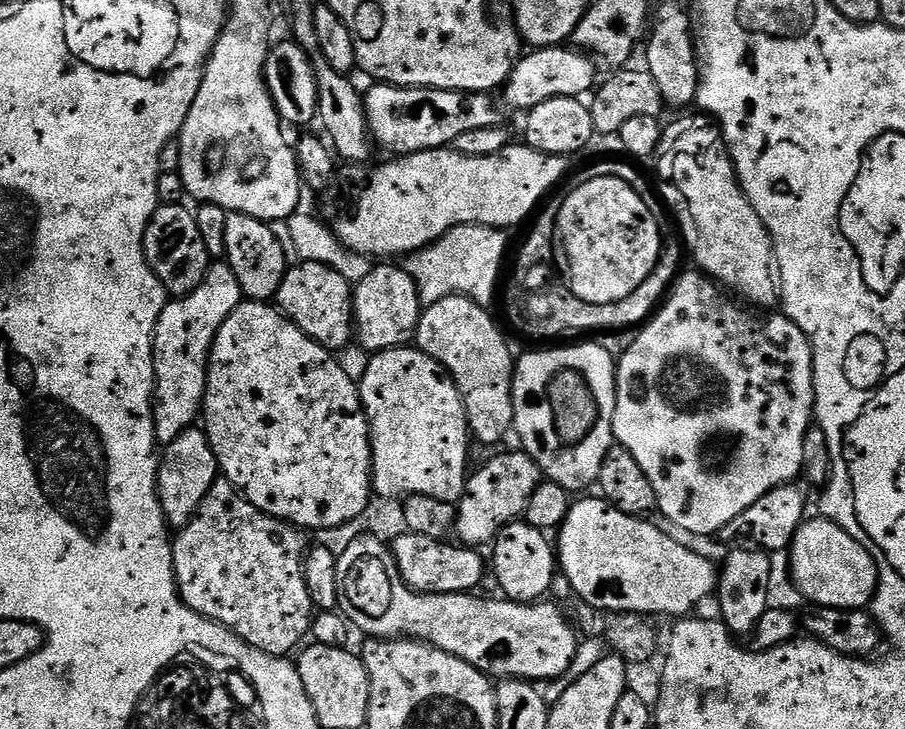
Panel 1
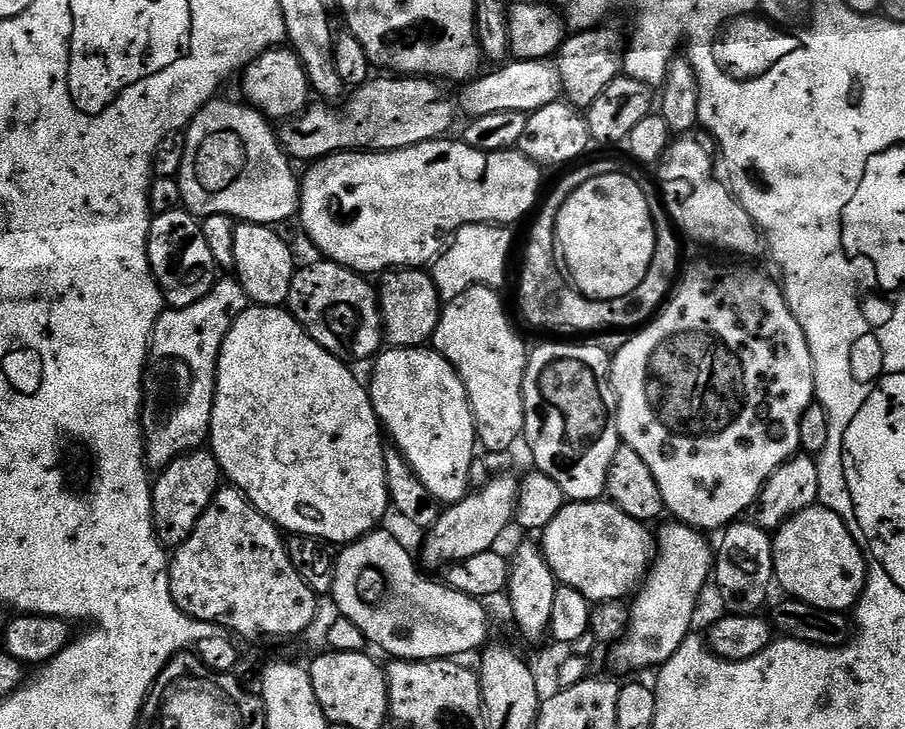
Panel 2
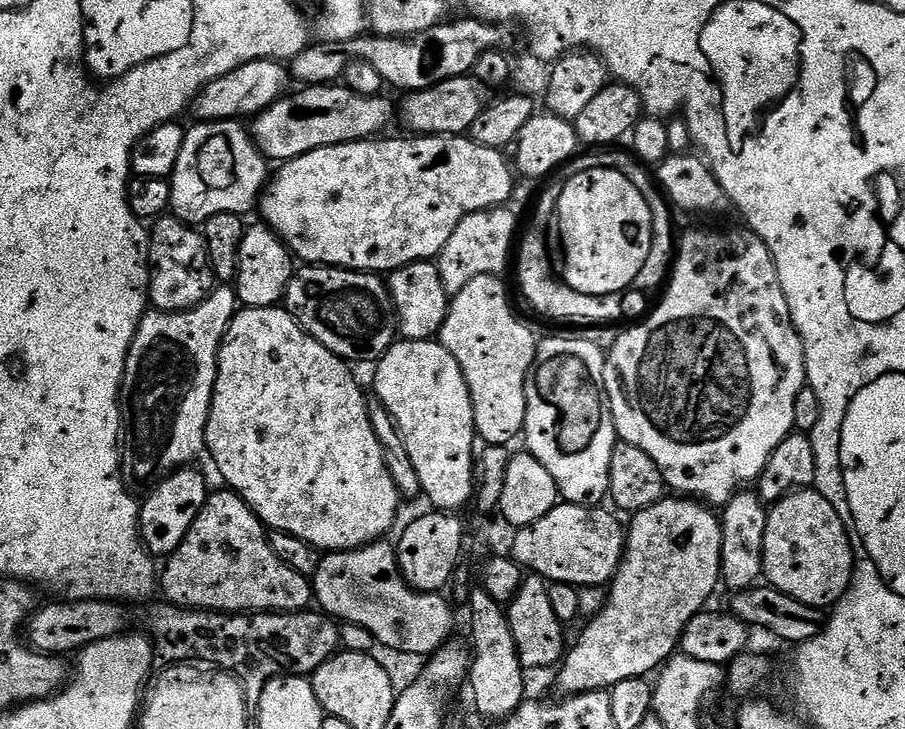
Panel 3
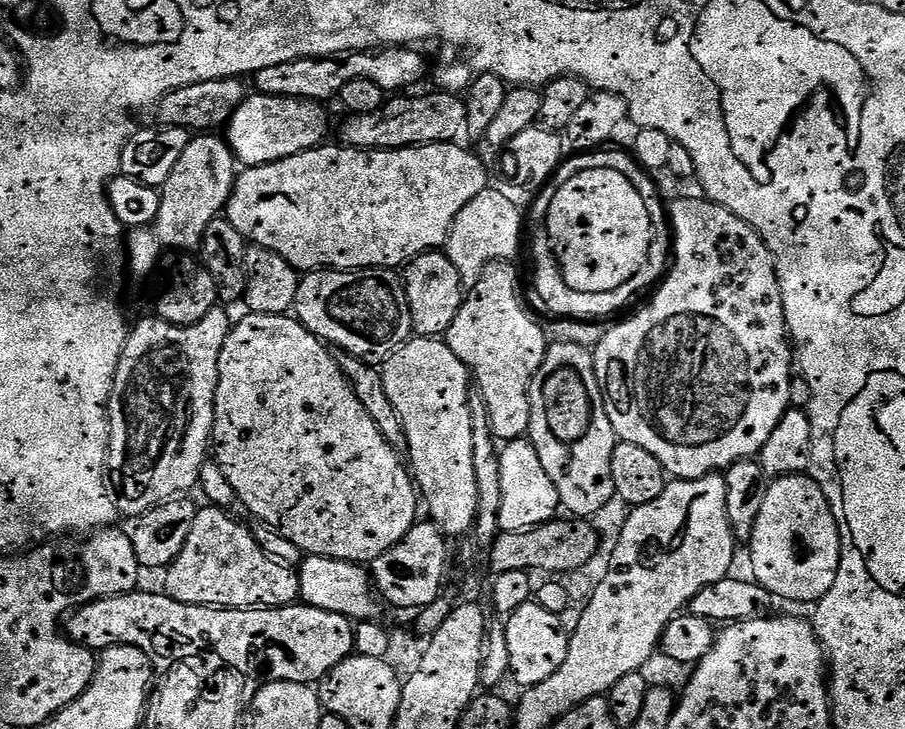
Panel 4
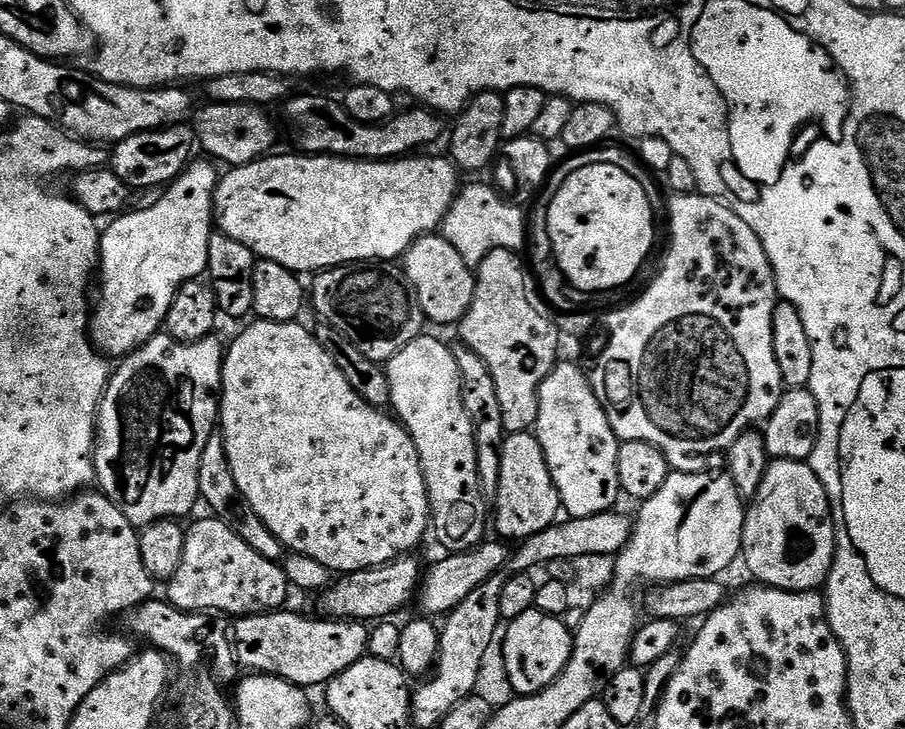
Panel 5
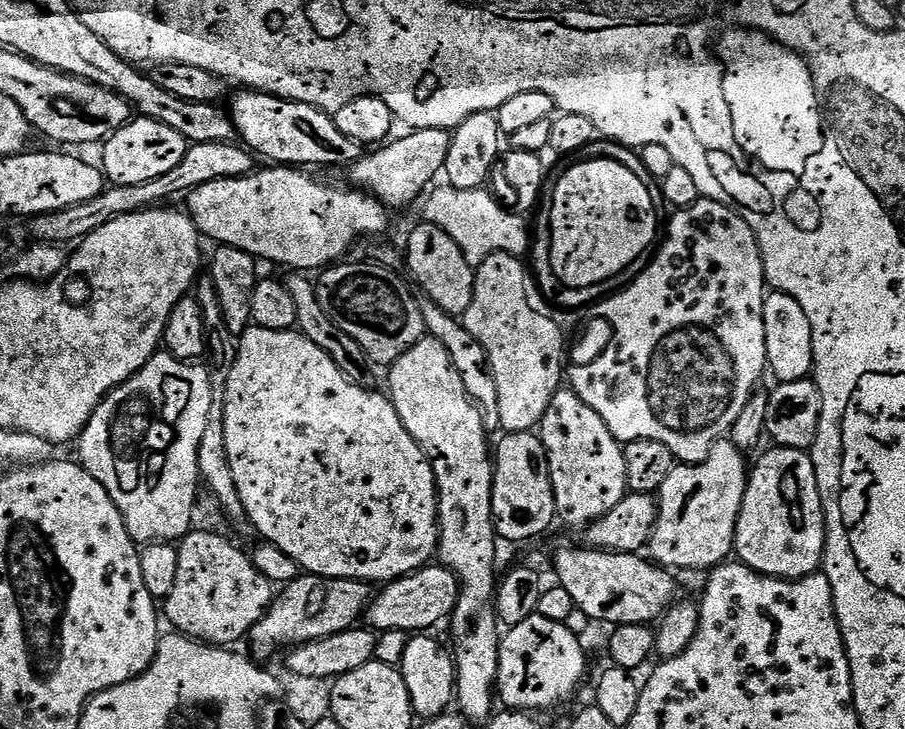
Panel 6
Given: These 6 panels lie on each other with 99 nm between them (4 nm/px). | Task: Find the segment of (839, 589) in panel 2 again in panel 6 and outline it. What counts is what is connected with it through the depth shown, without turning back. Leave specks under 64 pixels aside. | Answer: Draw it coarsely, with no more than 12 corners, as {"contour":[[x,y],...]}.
{"contour":[[769,447],[748,473],[735,555],[763,576],[821,571],[811,455]]}

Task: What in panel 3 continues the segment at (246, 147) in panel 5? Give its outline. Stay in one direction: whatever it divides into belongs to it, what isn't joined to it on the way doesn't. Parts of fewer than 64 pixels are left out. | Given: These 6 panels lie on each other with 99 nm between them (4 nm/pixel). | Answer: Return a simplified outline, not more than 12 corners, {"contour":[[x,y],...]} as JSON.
{"contour":[[335,83],[285,94],[250,124],[262,155],[371,140],[394,120],[383,95]]}

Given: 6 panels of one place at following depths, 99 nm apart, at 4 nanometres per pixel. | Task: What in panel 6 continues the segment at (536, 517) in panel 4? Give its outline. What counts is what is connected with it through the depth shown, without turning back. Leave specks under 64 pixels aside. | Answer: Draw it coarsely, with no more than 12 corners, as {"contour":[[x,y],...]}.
{"contour":[[535,431],[494,448],[492,519],[501,541],[558,520]]}

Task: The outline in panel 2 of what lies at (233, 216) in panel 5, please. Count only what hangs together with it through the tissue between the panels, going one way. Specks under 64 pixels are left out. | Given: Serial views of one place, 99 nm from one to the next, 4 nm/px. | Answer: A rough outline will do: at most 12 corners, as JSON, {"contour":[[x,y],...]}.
{"contour":[[463,139],[349,150],[302,176],[298,221],[352,272],[431,265],[515,225],[541,165]]}

